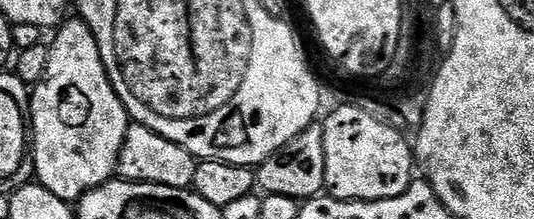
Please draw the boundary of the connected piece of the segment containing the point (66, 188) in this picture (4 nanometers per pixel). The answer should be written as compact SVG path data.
M67 19L58 26L53 37L54 42L49 42L48 45L49 53L47 55L46 73L43 75L42 80L33 86L32 92L34 92L34 98L30 101L30 113L28 109L28 125L32 130L32 155L34 151L34 173L38 176L35 177L37 184L43 185L48 191L52 191L52 195L56 195L62 201L77 203L88 191L106 184L107 181L111 180L117 174L120 147L124 147L124 135L132 122L126 113L125 107L120 103L120 99L116 95L112 83L108 79L106 68L100 59L100 47L96 43L92 31L86 26L85 21L81 19L75 19L75 21L73 19Z

